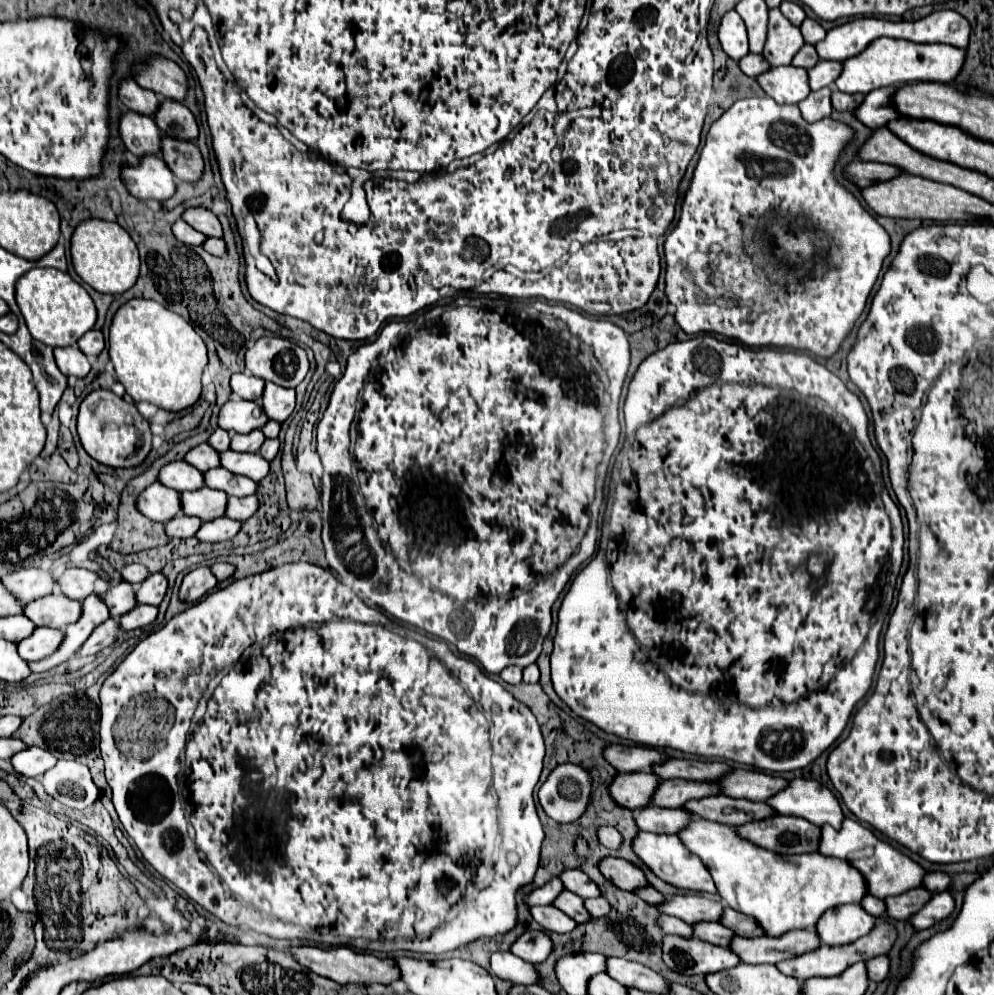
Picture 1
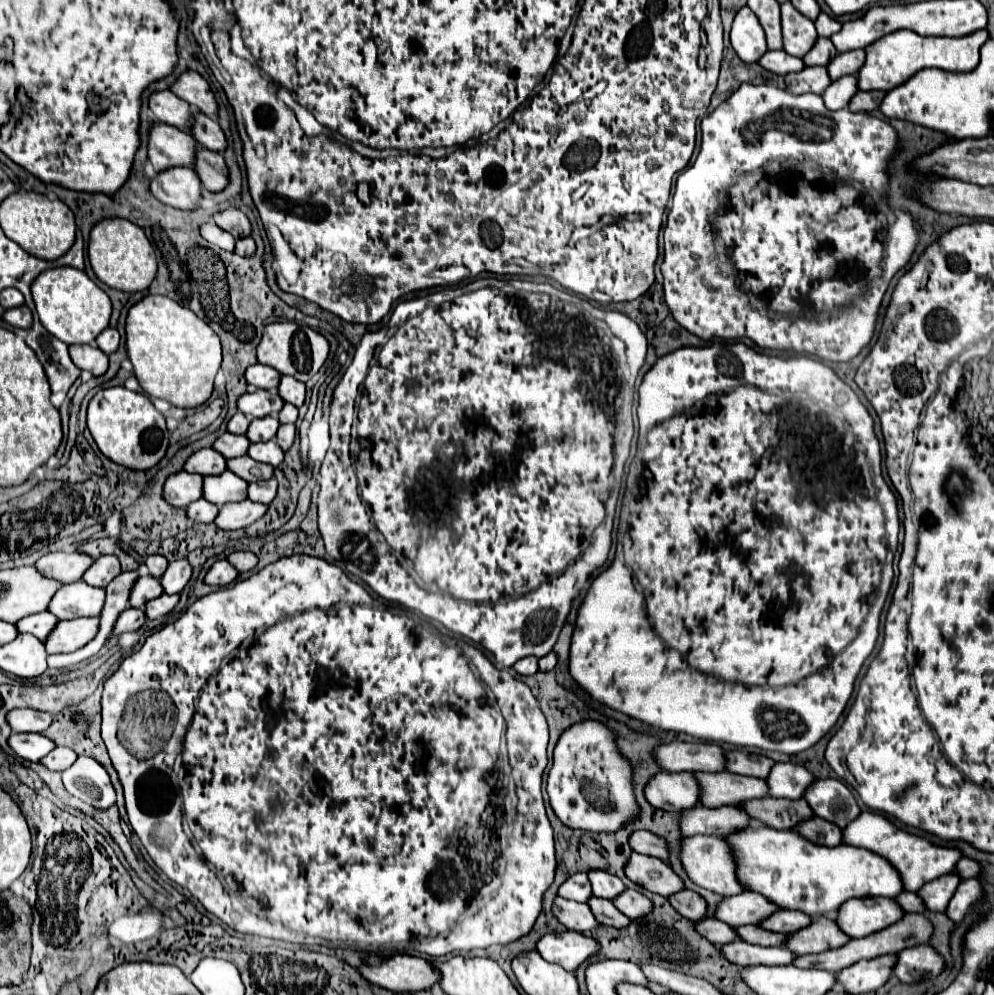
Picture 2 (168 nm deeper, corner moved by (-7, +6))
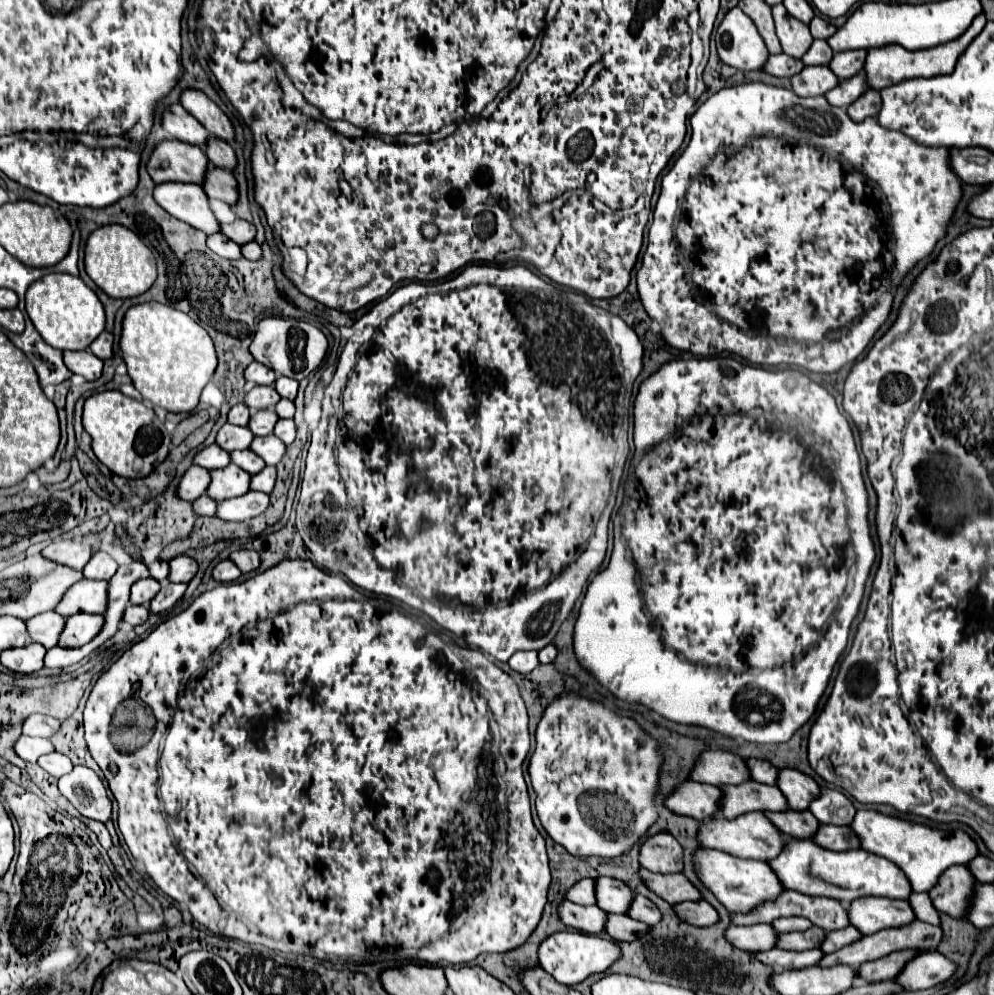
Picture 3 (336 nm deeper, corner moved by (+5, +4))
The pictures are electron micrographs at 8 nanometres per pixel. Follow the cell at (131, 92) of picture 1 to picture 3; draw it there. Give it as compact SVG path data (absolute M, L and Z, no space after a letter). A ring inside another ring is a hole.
M179 103L169 105L169 107L163 111L161 125L163 125L163 129L165 129L171 137L175 137L175 139L179 139L179 141L185 141L185 143L205 145L207 139L209 139L207 129L205 129L191 113L187 113Z

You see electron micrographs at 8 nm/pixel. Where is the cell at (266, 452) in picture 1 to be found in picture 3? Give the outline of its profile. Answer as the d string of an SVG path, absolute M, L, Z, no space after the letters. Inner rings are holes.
M279 419L273 431L285 445L291 445L295 439L295 423L293 419Z

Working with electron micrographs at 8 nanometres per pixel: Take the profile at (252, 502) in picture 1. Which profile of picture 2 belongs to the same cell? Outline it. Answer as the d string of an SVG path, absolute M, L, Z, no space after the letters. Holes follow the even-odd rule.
M267 479L267 481L259 481L259 483L251 483L249 485L249 499L251 501L259 501L259 503L271 503L277 495L277 479Z

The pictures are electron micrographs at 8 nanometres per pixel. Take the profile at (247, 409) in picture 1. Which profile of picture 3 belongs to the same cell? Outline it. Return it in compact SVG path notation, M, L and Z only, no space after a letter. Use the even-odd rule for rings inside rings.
M267 385L267 387L253 387L247 395L245 395L245 405L251 409L251 411L259 411L259 409L273 409L279 401L279 393Z

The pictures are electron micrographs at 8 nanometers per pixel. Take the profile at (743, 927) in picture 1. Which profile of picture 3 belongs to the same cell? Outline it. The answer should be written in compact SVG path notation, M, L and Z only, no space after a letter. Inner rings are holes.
M781 917L781 919L775 919L771 925L779 933L789 933L789 931L807 931L813 923L805 917Z

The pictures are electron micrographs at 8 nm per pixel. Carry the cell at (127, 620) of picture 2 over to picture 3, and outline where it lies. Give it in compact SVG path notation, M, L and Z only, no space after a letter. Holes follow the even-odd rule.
M129 605L129 607L125 609L123 621L135 627L135 625L141 625L147 617L149 617L149 609L147 609L147 607L143 607L143 605Z

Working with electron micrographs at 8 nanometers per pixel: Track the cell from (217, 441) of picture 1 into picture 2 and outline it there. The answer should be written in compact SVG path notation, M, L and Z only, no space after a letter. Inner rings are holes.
M237 411L237 413L231 417L231 421L227 423L227 431L229 431L229 433L243 435L243 433L247 431L249 423L251 423L251 417L247 417L247 415L243 415L241 411Z

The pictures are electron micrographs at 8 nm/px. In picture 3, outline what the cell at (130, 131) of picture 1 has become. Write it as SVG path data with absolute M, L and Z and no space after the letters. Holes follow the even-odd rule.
M165 139L157 143L147 163L147 173L155 183L203 183L205 171L207 157L203 149L199 149L199 145L187 145L175 139Z

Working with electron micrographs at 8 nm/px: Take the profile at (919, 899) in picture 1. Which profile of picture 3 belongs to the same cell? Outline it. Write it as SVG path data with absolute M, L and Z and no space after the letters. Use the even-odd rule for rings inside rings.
M953 865L945 873L941 873L935 889L929 891L929 897L939 913L961 917L971 901L973 875L965 869L965 865Z

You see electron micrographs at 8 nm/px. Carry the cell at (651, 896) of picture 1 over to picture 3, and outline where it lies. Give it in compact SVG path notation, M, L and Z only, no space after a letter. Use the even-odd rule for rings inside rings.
M687 901L673 905L677 917L689 925L713 925L717 923L717 911L707 901Z

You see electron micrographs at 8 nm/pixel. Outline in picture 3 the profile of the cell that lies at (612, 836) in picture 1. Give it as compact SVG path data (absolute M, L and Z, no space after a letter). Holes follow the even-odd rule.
M657 833L641 843L639 863L653 873L679 873L683 869L681 861L683 849L669 833Z

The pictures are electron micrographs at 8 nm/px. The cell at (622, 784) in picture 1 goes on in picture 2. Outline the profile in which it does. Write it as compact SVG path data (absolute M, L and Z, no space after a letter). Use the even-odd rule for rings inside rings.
M657 773L645 787L645 797L651 805L669 811L681 813L699 805L701 787L693 773Z

